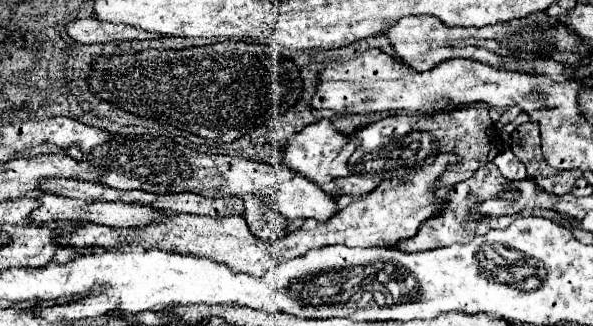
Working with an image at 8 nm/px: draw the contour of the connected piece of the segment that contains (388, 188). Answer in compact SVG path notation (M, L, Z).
M441 153L435 157L435 161L429 167L419 169L401 179L383 181L377 189L373 189L371 193L365 195L367 199L355 199L353 203L349 203L345 209L337 211L324 223L315 219L306 219L300 228L287 234L293 233L295 251L301 251L301 253L293 253L285 261L301 257L311 249L326 245L340 244L347 245L347 247L387 245L387 247L395 247L397 243L415 237L415 233L419 231L423 221L437 217L445 209L447 199L437 195L437 181L449 169L449 165L457 165L457 163L461 163L461 159L457 155Z

